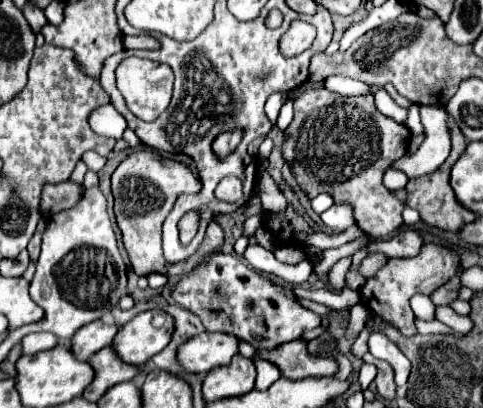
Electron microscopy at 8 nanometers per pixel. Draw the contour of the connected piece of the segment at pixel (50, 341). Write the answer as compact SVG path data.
M28 334L22 340L22 354L34 354L34 352L44 352L46 348L54 348L58 344L58 338L54 334Z

